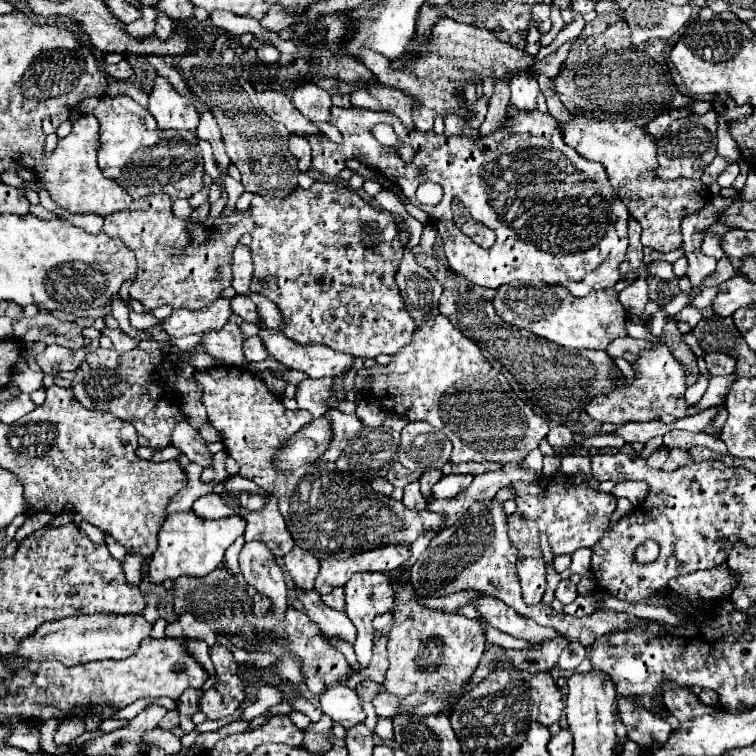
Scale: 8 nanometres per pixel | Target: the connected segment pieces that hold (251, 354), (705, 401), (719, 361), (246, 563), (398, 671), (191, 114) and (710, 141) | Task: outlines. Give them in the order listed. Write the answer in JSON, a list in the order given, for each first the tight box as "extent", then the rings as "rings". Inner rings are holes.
[{"extent":[242,337,268,361],"rings":[[[248,337],[244,341],[242,349],[244,349],[244,355],[248,361],[264,361],[268,357],[268,353],[266,353],[266,349],[258,337]]]},{"extent":[692,377,732,413],"rings":[[[712,377],[704,397],[698,401],[696,409],[692,409],[694,413],[698,413],[700,409],[708,409],[708,407],[714,407],[714,405],[724,405],[724,399],[726,399],[726,389],[730,389],[732,385],[732,377]]]},{"extent":[704,353,736,375],"rings":[[[708,353],[704,357],[706,365],[708,365],[708,371],[712,375],[734,375],[734,369],[736,369],[736,359],[726,355],[726,353]]]},{"extent":[240,541,286,609],"rings":[[[248,541],[240,551],[240,571],[248,585],[256,587],[258,593],[272,599],[272,609],[286,605],[286,583],[282,567],[276,563],[272,551],[264,541]]]},{"extent":[384,575,486,699],"rings":[[[392,575],[392,587],[394,623],[388,633],[390,669],[386,673],[384,689],[390,689],[390,693],[398,697],[414,691],[432,691],[438,699],[454,697],[470,681],[474,667],[486,649],[482,623],[460,613],[446,613],[420,605],[412,583],[402,583],[398,575]]]},{"extent":[148,75,198,131],"rings":[[[156,75],[154,79],[148,111],[154,115],[160,129],[194,131],[198,127],[198,111],[192,99],[180,95],[162,75]]]},{"extent":[656,109,718,181],"rings":[[[712,109],[706,115],[692,113],[688,117],[672,121],[670,129],[660,139],[656,139],[656,147],[658,147],[656,177],[664,181],[670,181],[676,177],[700,179],[704,169],[716,157],[716,127],[718,127],[718,113]]]}]

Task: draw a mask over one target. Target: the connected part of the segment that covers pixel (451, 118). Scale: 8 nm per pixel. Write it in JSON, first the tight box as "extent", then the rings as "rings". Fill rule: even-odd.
{"extent":[444,115,480,139],"rings":[[[446,115],[444,117],[444,125],[446,125],[446,135],[450,137],[450,135],[466,135],[466,137],[472,137],[472,139],[476,139],[480,133],[478,133],[478,129],[472,129],[470,125],[468,125],[468,121],[466,119],[462,119],[462,117],[458,117],[458,115]]]}

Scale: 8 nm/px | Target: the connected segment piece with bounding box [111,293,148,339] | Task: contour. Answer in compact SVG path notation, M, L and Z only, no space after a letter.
M119 293L112 296L112 316L118 321L119 328L130 337L140 337L140 339L148 339L142 331L134 329L129 321L129 309L120 299Z

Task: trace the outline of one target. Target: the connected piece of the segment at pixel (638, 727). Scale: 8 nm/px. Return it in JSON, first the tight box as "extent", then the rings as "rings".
{"extent":[616,695,672,749],"rings":[[[616,695],[616,703],[622,723],[626,725],[628,739],[636,741],[644,749],[648,749],[654,741],[666,741],[672,727],[664,719],[654,717],[654,713],[650,713],[646,707],[636,705],[632,697]]]}

